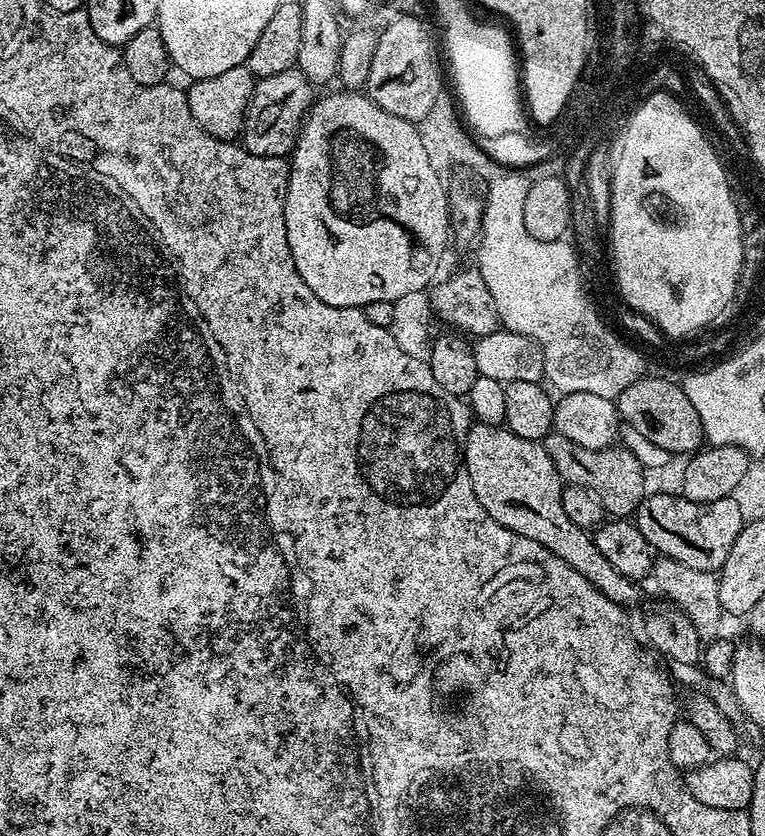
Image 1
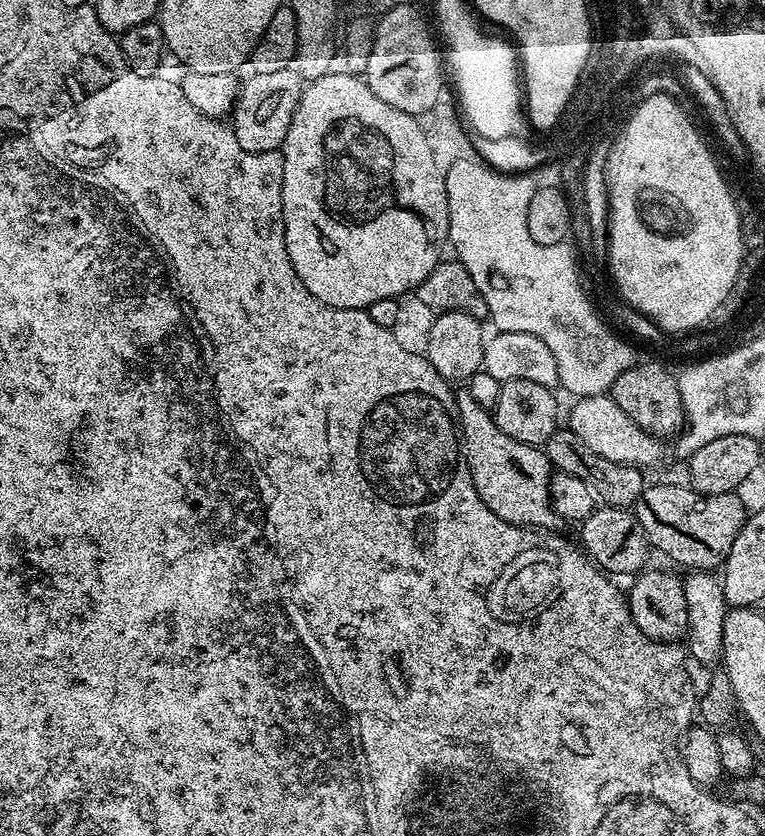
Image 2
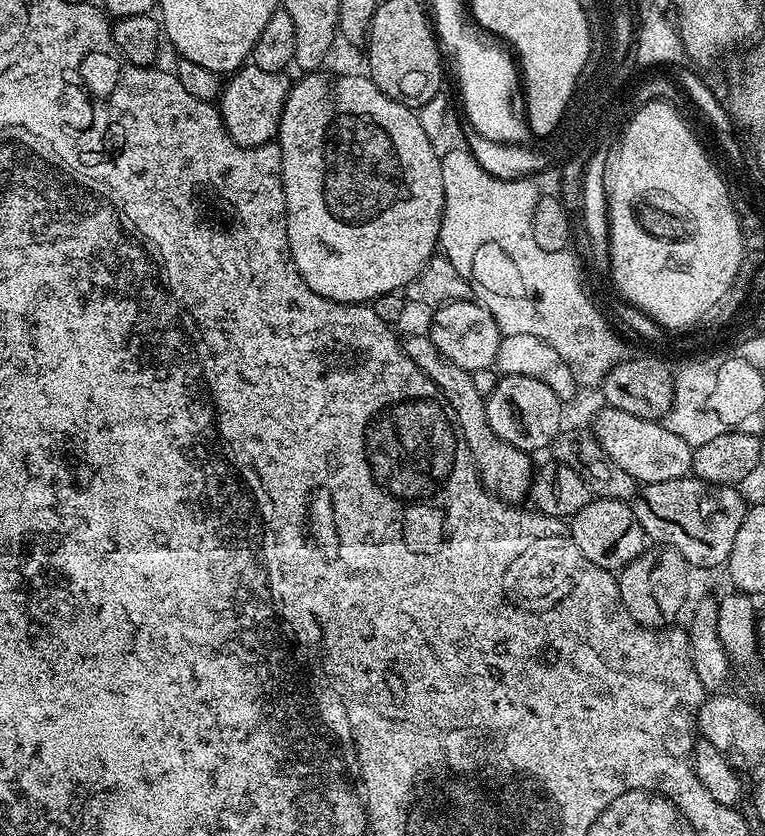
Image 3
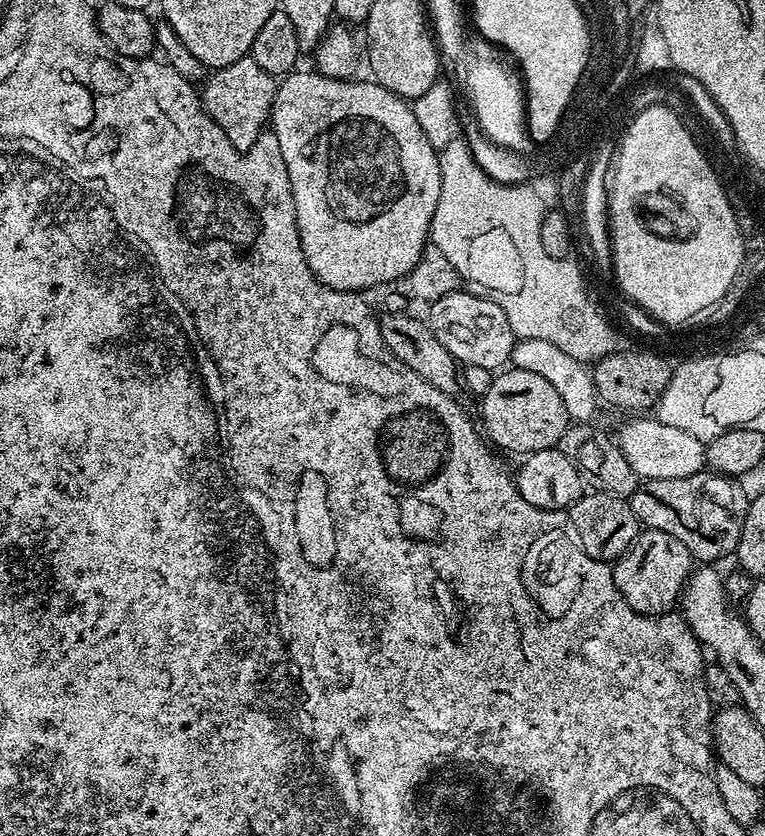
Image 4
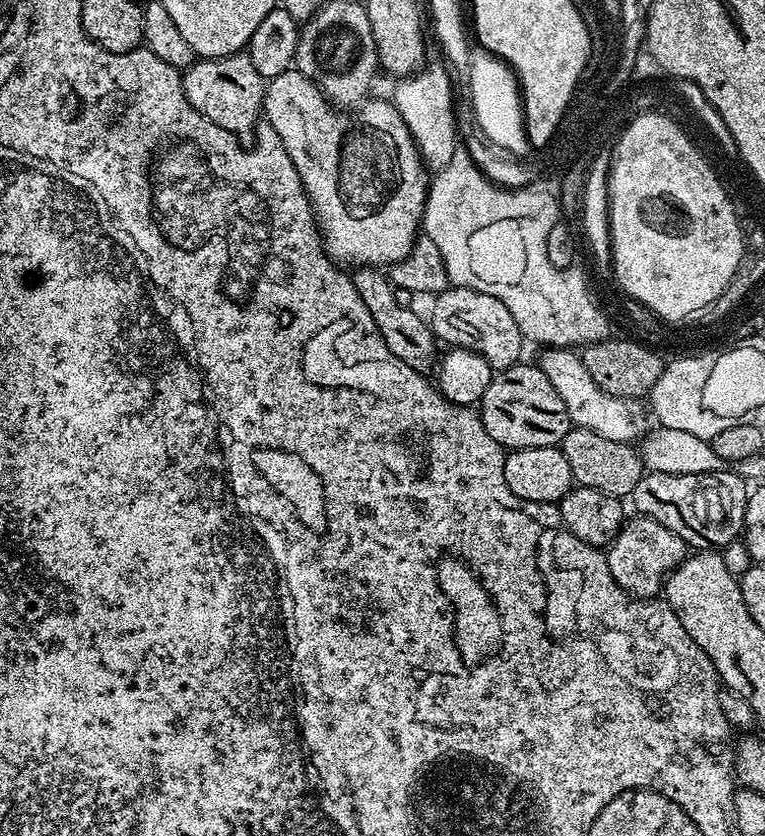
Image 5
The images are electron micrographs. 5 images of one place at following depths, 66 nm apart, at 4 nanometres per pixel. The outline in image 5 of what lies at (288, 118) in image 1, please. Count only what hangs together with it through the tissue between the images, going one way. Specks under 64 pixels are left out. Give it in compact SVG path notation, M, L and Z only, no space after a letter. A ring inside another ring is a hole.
M247 54L223 56L217 60L197 59L196 63L183 69L182 79L186 98L190 102L190 106L194 106L194 110L198 110L198 114L202 114L210 122L222 126L222 130L234 134L241 144L248 146L253 143L256 126L262 120L266 81L263 76L258 74L258 70L254 70L254 62L250 62Z

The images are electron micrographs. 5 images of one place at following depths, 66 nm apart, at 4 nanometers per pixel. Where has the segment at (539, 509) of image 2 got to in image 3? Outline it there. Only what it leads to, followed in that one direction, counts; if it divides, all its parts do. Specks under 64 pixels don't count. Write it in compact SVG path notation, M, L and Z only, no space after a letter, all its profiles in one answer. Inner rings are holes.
M427 334L403 337L402 347L406 358L410 358L410 362L414 362L414 366L418 366L418 370L422 370L422 374L428 376L434 386L440 388L446 402L450 402L456 415L456 425L464 434L464 441L472 452L472 461L476 464L476 471L479 472L484 487L493 496L499 496L501 500L506 500L513 506L519 505L523 501L520 499L529 495L532 486L533 457L510 446L510 442L502 442L502 438L498 438L498 434L490 430L484 405L486 397L480 393L478 386L474 386L472 373L462 370L462 366L454 366L454 362L444 357L442 350L434 346L431 336Z

